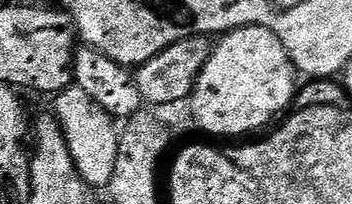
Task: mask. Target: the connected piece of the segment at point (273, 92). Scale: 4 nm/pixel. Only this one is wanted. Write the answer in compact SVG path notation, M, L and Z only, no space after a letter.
M236 28L218 40L193 88L193 120L213 136L245 136L292 102L299 76L285 46L270 28Z

